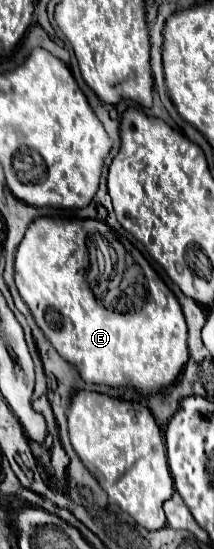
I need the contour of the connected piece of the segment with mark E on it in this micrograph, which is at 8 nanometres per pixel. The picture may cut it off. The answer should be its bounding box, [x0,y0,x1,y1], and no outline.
[16,218,188,392]

